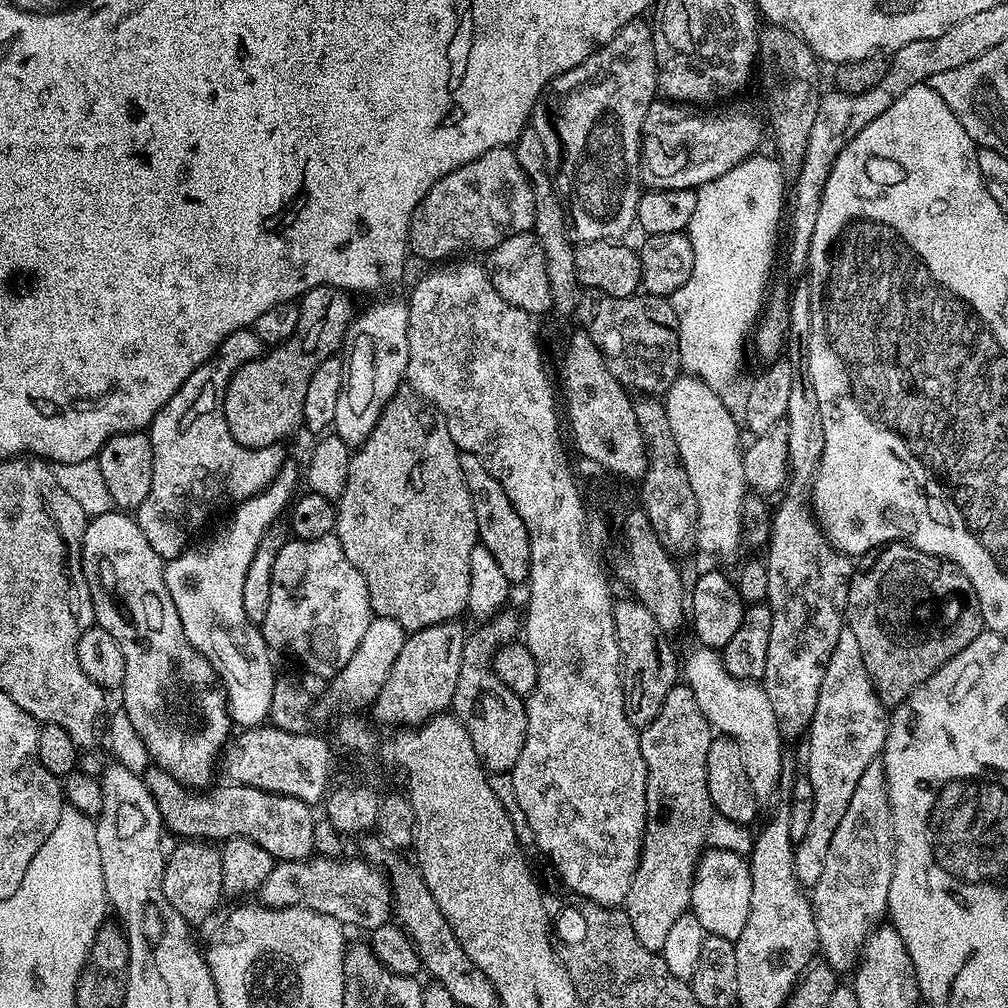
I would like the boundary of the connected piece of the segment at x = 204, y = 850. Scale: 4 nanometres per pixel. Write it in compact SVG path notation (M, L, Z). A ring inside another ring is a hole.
M184 838L179 841L176 849L167 853L164 861L164 877L162 878L162 890L164 900L170 902L174 910L189 925L200 924L220 904L220 896L225 895L222 882L222 858L220 848L215 843Z

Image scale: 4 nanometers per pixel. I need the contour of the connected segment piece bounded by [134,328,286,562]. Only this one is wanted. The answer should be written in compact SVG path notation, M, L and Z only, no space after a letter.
M240 328L230 334L218 346L218 350L158 410L158 414L150 425L152 437L152 453L154 454L154 475L150 478L150 494L146 494L146 502L135 509L136 525L146 534L146 542L154 546L154 554L167 562L182 554L189 547L192 535L215 514L219 508L231 509L242 501L250 499L266 487L270 481L284 469L286 457L280 444L271 444L265 448L247 448L242 446L230 434L230 426L224 417L224 399L232 373L237 372L246 362L259 360L262 345L254 333L248 328Z

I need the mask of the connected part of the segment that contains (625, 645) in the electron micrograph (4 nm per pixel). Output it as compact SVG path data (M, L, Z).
M634 598L617 599L612 605L614 628L618 638L620 663L624 673L624 709L626 718L637 730L643 728L654 718L658 718L658 710L662 710L662 702L666 702L666 694L678 682L678 652L672 649L669 633L658 626L658 618L646 610Z

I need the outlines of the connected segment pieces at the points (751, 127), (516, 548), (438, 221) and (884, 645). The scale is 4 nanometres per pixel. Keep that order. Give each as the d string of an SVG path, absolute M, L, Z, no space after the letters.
M657 98L653 100L650 110L646 110L644 119L644 134L642 137L642 180L649 189L653 188L691 188L693 190L700 188L706 182L714 182L726 174L726 170L734 170L736 166L748 160L751 156L757 155L761 151L760 143L766 140L766 124L759 120L748 108L743 108L740 104L732 104L729 108L720 108L713 116L699 116L699 111L693 110L689 105L683 102L673 102L667 98Z
M469 452L460 453L460 465L464 471L464 480L470 490L470 498L474 502L474 518L478 522L478 540L494 554L502 574L506 574L509 582L527 581L530 570L530 534L526 522L518 516L518 510L506 498L506 490L488 473L484 463Z
M511 147L495 148L486 154L482 154L478 158L474 158L474 162L466 162L462 166L458 166L458 170L446 174L446 178L438 178L438 182L434 182L434 186L430 186L426 198L422 198L422 202L418 202L418 206L410 218L410 226L408 227L408 251L413 257L415 257L415 259L417 256L420 260L440 260L436 262L444 262L447 261L444 260L447 256L452 256L455 252L464 252L467 248L484 248L483 250L497 248L501 242L506 238L510 238L514 234L532 232L535 223L536 203L534 202L534 194L532 193L532 183L526 178L526 174L518 162L515 151L513 151Z
M907 542L885 543L872 558L873 560L865 568L857 567L853 571L850 590L848 591L848 605L844 615L846 617L846 626L854 634L858 647L862 649L862 662L866 662L866 674L870 674L870 682L874 686L876 697L885 706L895 706L902 703L918 685L926 682L926 678L930 678L946 661L954 658L954 654L966 650L966 646L970 646L970 642L974 642L974 638L978 638L978 634L985 631L984 619L978 606L978 594L974 594L974 586L970 586L970 578L966 578L966 574L962 574L962 570L952 561L946 560L942 556L926 554L922 550L913 548Z

